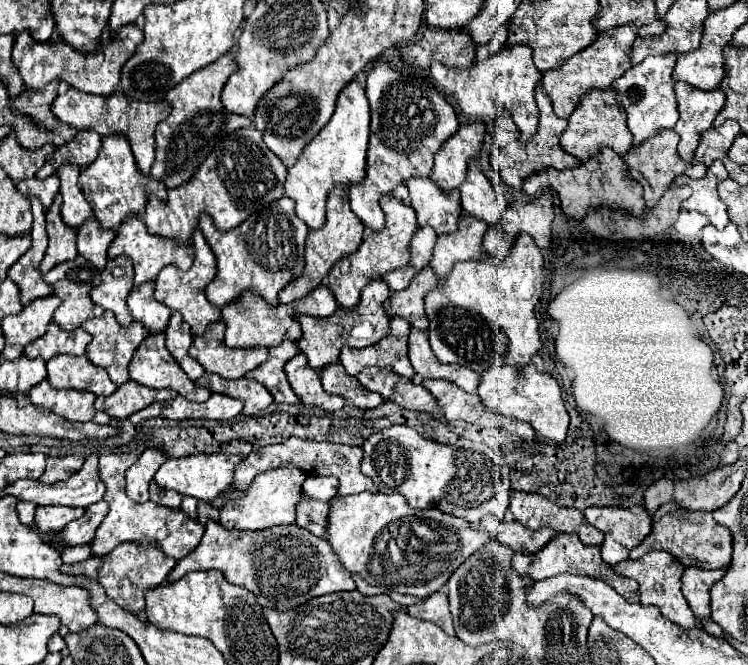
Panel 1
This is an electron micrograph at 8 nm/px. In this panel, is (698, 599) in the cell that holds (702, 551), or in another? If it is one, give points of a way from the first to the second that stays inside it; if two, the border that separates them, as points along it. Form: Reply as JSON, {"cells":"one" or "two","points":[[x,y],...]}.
{"cells":"two","points":[[685,567],[695,566],[707,570],[728,567]]}

